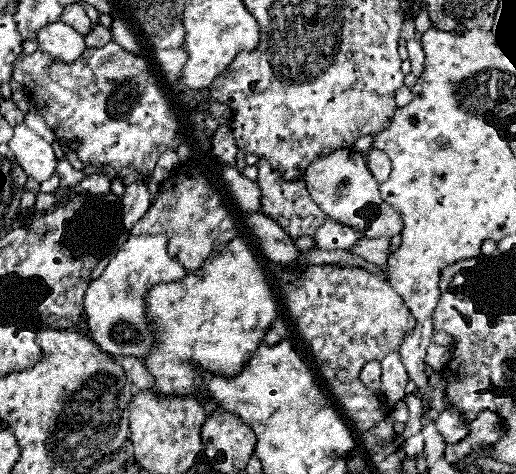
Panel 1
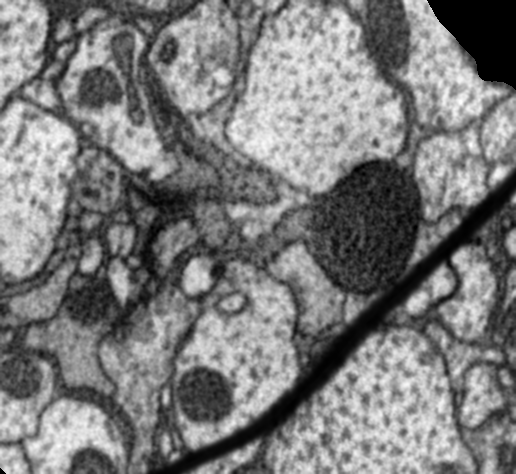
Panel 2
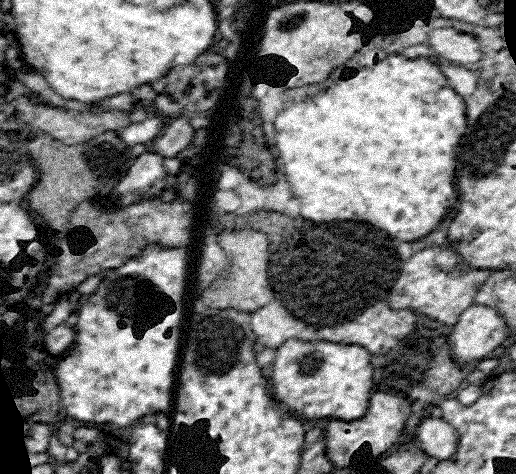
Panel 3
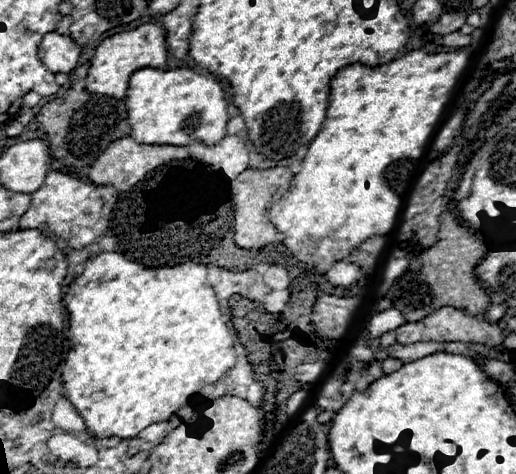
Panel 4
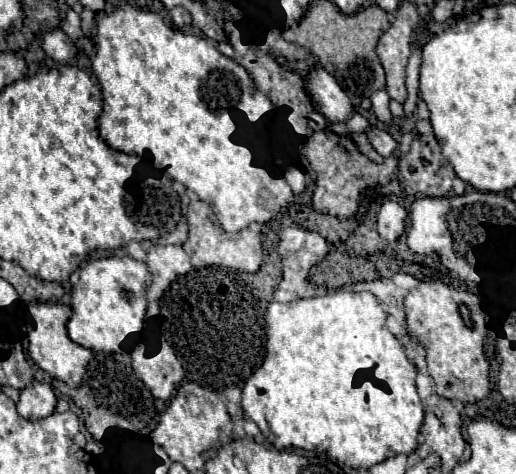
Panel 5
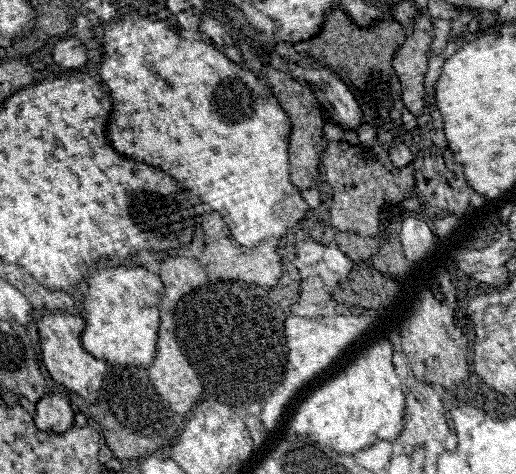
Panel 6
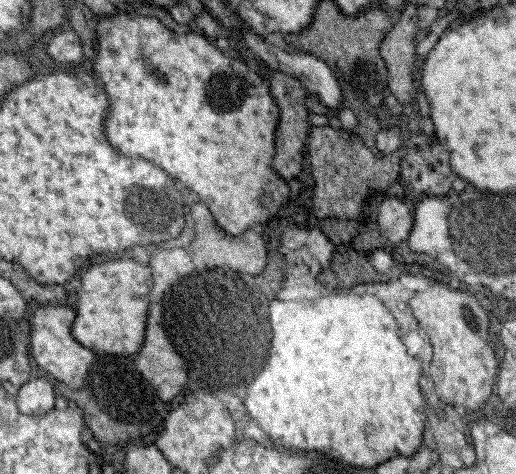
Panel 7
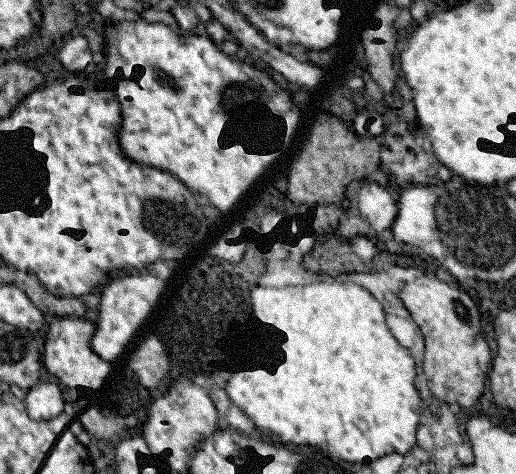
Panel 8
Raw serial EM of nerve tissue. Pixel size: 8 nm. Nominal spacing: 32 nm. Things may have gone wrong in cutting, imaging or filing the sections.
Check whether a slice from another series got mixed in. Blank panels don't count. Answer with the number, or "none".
1

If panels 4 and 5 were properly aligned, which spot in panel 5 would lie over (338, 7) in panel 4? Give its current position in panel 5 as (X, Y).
(37, 128)

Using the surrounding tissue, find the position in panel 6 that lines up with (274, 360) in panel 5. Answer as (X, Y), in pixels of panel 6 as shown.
(293, 376)

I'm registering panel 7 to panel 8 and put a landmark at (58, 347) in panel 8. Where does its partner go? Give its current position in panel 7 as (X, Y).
(45, 338)

